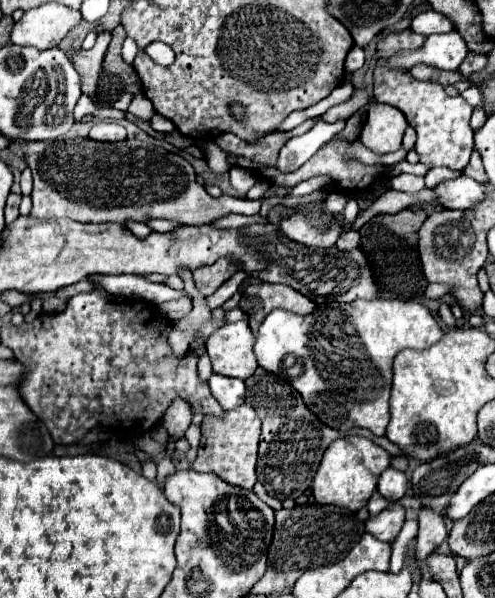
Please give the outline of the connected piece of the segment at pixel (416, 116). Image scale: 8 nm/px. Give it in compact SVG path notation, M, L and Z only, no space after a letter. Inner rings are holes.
M412 29L390 33L378 41L378 63L374 67L374 99L378 103L390 103L406 115L408 123L418 133L416 151L420 155L420 163L428 167L444 165L462 171L468 165L470 153L474 149L474 131L470 127L472 107L460 95L450 97L440 83L416 81L410 71L388 69L390 57L402 51L420 49L422 41L426 41L426 37L414 33Z

